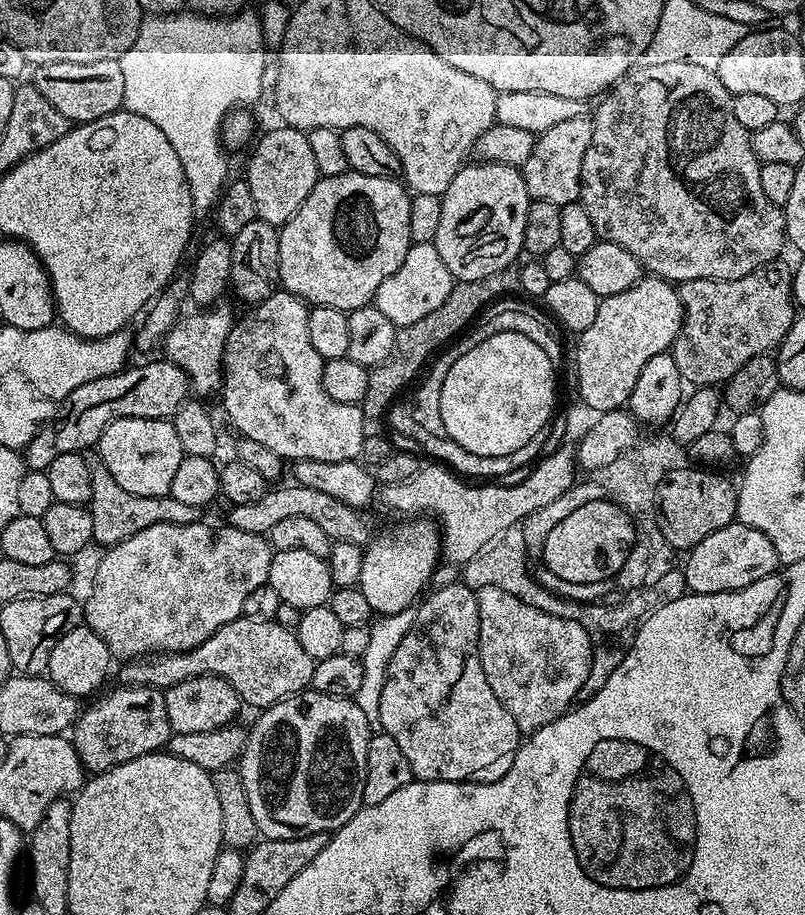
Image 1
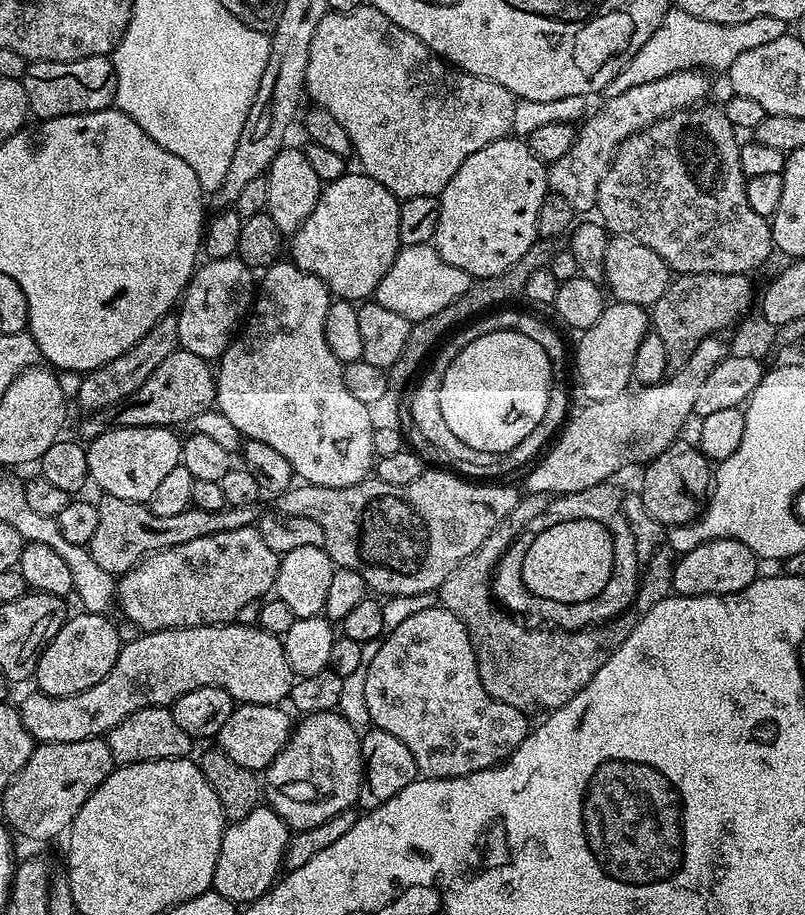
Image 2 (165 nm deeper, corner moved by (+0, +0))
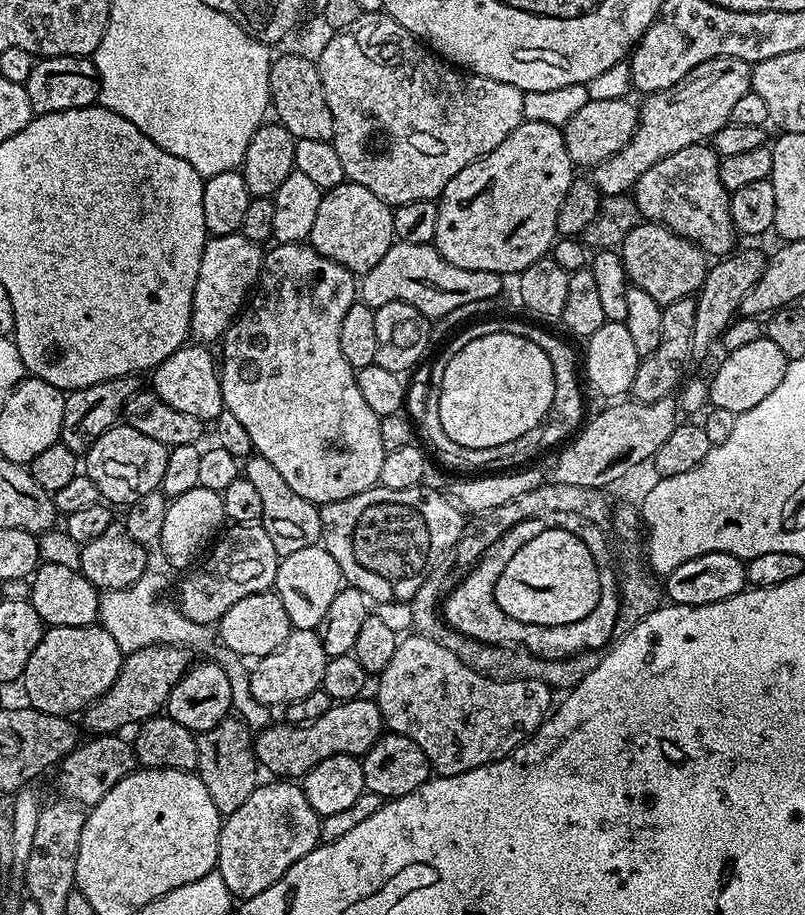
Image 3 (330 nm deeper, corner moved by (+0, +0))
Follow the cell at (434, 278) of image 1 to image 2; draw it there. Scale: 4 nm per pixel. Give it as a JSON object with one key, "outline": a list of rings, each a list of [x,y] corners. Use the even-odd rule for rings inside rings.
{"outline":[[[423,244],[422,246],[401,247],[400,253],[394,258],[390,270],[386,270],[386,278],[378,282],[374,293],[375,303],[386,306],[386,310],[394,310],[394,314],[402,314],[407,320],[413,322],[422,318],[430,318],[430,314],[438,314],[438,310],[446,310],[454,298],[462,298],[466,290],[472,284],[473,277],[468,275],[466,270],[458,270],[458,266],[450,266],[432,244]]]}

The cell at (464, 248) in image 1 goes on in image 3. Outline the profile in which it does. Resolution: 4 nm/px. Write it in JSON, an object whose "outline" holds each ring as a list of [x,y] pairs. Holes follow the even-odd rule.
{"outline":[[[525,120],[523,124],[519,124],[508,135],[506,142],[502,142],[502,146],[490,150],[490,154],[486,154],[481,160],[475,160],[470,166],[458,170],[458,174],[454,174],[454,178],[450,178],[450,182],[446,182],[446,186],[438,198],[438,230],[436,231],[434,247],[440,251],[442,258],[446,258],[446,262],[450,262],[454,266],[462,266],[462,270],[490,270],[501,274],[507,274],[507,272],[519,274],[524,272],[526,266],[545,259],[549,255],[554,241],[557,239],[556,223],[558,222],[558,210],[562,206],[562,198],[566,198],[566,190],[570,190],[572,185],[574,179],[572,171],[574,171],[574,165],[564,145],[563,131],[554,124]]]}

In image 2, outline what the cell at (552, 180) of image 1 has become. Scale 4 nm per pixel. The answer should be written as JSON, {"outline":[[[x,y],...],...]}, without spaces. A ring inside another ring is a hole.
{"outline":[[[691,68],[666,74],[666,78],[658,78],[658,82],[629,83],[629,88],[624,88],[617,96],[610,97],[596,113],[593,111],[579,125],[574,146],[570,146],[570,150],[566,150],[566,154],[562,154],[558,162],[548,165],[549,189],[562,194],[562,198],[566,198],[570,206],[574,206],[576,213],[591,213],[596,206],[598,186],[620,144],[670,114],[707,101],[708,80],[704,76],[707,75],[703,71]]]}

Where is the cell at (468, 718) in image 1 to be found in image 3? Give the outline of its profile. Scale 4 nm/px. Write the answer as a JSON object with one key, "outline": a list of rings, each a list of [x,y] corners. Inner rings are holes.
{"outline":[[[419,634],[405,635],[397,643],[386,670],[378,673],[377,680],[380,681],[376,684],[374,699],[385,729],[410,738],[410,742],[418,742],[433,773],[438,776],[462,774],[506,758],[522,741],[535,734],[554,708],[554,692],[548,685],[537,680],[487,680],[482,674],[470,670],[462,658],[450,654],[446,646]]]}

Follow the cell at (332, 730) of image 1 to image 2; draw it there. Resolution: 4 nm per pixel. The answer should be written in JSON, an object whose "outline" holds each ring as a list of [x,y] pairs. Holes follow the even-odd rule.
{"outline":[[[339,711],[323,712],[322,714],[310,714],[304,716],[303,719],[293,727],[292,737],[286,742],[286,746],[278,754],[278,758],[274,758],[274,762],[270,765],[262,776],[262,796],[268,807],[272,808],[288,825],[289,829],[299,830],[301,828],[313,828],[322,822],[326,822],[330,818],[334,818],[334,814],[338,814],[342,810],[353,807],[358,801],[358,790],[360,789],[360,773],[362,765],[360,763],[360,738],[361,733],[358,728],[351,724],[346,717],[342,716]]]}

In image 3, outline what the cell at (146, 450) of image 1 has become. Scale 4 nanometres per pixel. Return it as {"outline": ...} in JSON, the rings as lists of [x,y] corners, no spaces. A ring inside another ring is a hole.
{"outline":[[[120,422],[110,430],[106,430],[106,434],[102,434],[102,438],[98,438],[98,442],[94,442],[94,446],[89,448],[83,457],[82,464],[83,467],[84,464],[88,467],[85,468],[86,475],[94,482],[94,486],[98,486],[101,497],[109,505],[127,506],[138,498],[142,498],[142,494],[150,494],[161,487],[160,483],[163,482],[164,475],[168,472],[168,456],[170,456],[170,450],[162,442],[154,442],[154,438],[146,438],[146,434]]]}

